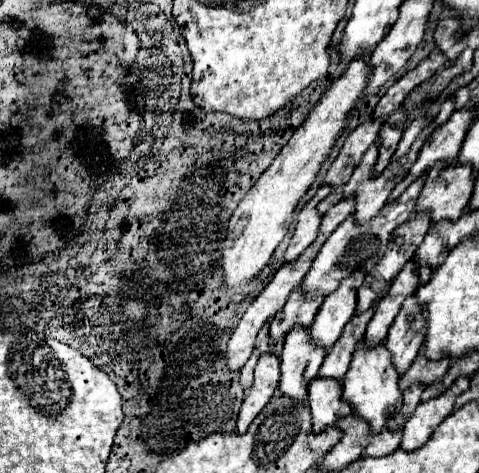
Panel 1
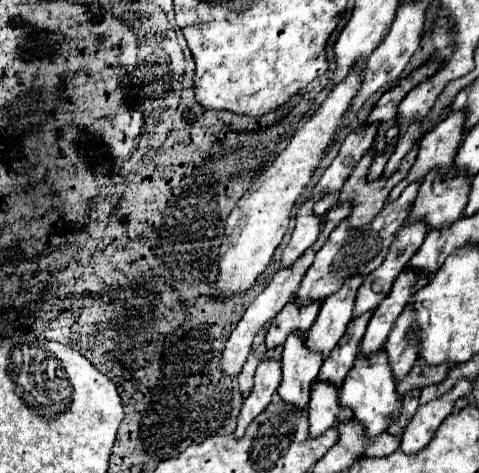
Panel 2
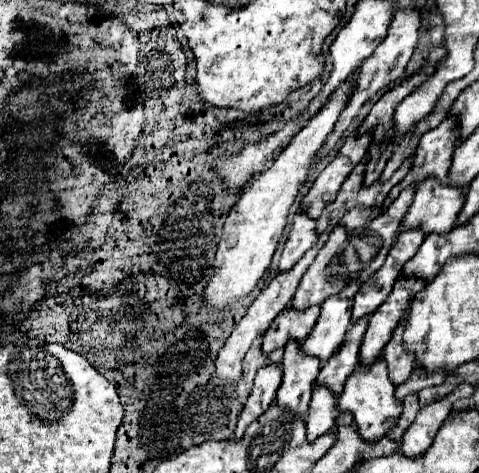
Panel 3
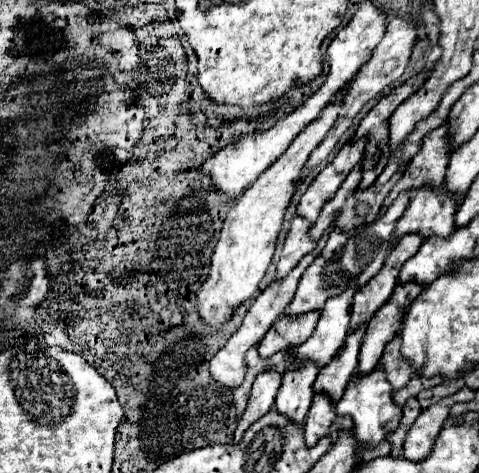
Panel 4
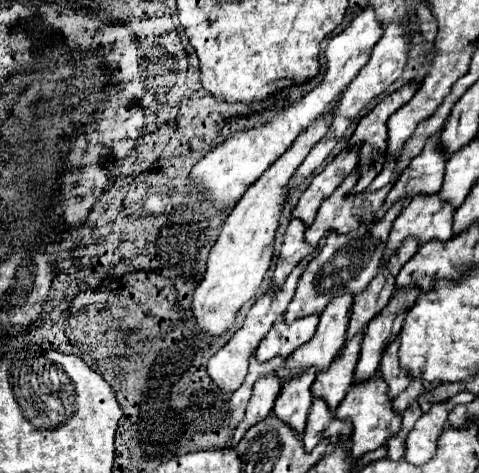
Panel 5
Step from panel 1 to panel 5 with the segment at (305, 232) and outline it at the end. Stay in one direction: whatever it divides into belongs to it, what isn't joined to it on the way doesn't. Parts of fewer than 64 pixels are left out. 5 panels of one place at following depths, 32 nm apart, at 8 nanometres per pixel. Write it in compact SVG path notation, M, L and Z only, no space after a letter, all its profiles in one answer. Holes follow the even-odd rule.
M292 218L290 224L288 224L288 230L284 234L284 242L282 242L282 250L280 250L280 256L278 256L278 262L276 262L276 270L274 270L274 280L272 280L272 290L280 290L284 280L288 278L288 274L308 256L314 254L316 248L308 246L304 242L304 230L306 226Z

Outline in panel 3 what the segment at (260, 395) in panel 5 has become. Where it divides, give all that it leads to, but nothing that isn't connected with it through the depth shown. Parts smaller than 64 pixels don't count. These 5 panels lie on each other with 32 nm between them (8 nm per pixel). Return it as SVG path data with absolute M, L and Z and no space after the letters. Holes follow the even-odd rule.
M268 364L258 370L258 374L254 378L254 388L252 388L252 392L250 392L250 396L238 416L234 440L240 440L244 430L272 406L280 382L282 382L282 372L276 364Z

